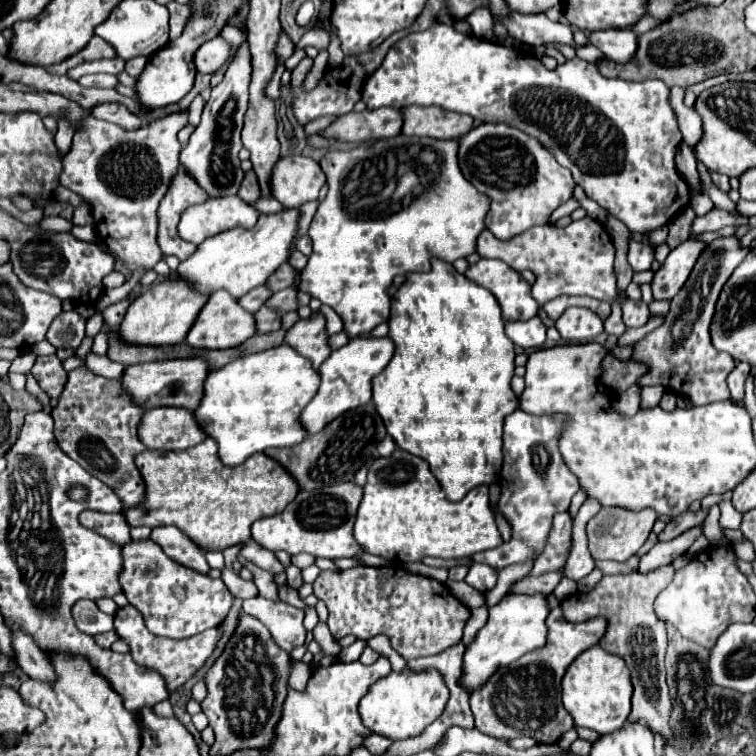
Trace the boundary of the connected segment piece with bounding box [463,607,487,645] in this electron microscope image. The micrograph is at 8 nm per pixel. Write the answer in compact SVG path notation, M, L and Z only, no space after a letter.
M479 607L479 609L471 609L471 617L465 625L465 635L463 635L463 641L465 645L469 645L475 637L475 633L485 625L487 621L487 607Z

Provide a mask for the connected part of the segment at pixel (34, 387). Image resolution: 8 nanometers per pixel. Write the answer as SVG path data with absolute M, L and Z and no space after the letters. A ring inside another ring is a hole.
M27 373L26 377L26 389L32 395L35 395L41 404L45 407L49 404L49 397L45 394L45 392L40 388L39 384L37 383L35 377L31 375L31 373Z

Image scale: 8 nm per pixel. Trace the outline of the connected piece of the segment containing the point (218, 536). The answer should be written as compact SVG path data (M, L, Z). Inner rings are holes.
M211 439L177 453L143 451L135 457L135 465L145 481L145 499L121 511L129 527L173 525L203 553L245 543L251 537L253 521L281 513L299 491L293 477L263 453L255 453L237 467L221 465Z

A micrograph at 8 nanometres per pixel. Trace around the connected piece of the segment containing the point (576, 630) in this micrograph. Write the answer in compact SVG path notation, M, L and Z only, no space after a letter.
M555 607L547 617L547 643L505 669L497 669L489 681L469 697L475 727L491 737L533 737L537 743L557 743L559 737L573 727L573 717L565 713L561 703L561 677L569 663L585 649L597 645L605 633L607 621L595 617L583 623L569 623Z

